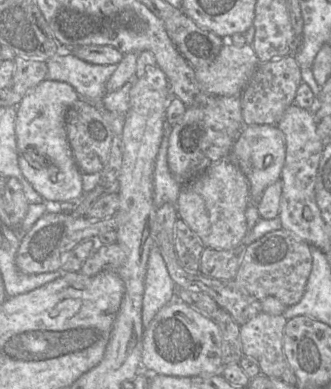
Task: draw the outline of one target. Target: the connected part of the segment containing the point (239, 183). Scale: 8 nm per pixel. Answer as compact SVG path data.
M222 159L182 185L177 199L177 213L198 235L205 248L231 250L239 246L248 233L246 210L249 205L246 176L234 161Z

